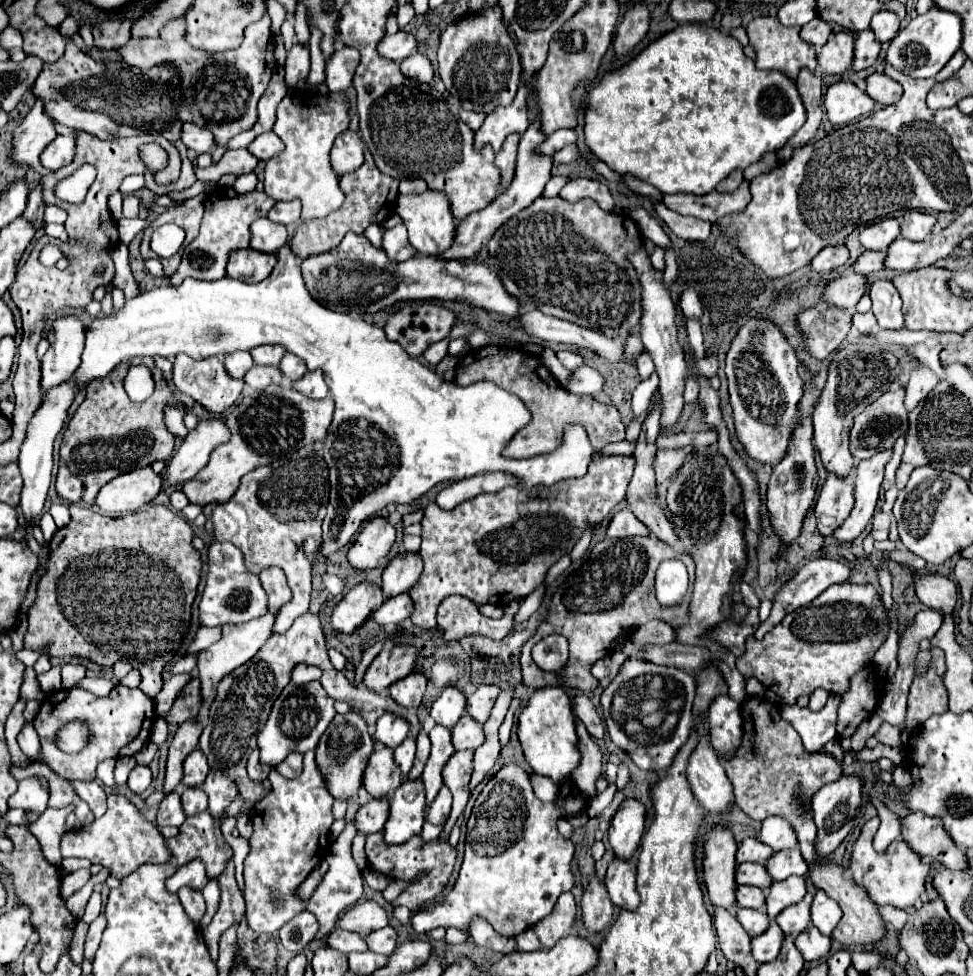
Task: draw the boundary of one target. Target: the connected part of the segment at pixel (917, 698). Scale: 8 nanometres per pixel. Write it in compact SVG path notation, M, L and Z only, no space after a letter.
M932 649L932 663L930 669L924 675L918 675L910 687L910 695L908 695L908 713L906 713L906 721L904 727L906 729L914 729L920 727L928 717L938 715L938 713L946 713L948 711L948 691L944 687L944 677L946 673L946 663L944 663L944 653L942 649Z

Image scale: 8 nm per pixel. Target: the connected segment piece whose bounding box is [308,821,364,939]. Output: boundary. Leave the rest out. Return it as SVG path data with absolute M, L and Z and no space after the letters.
M350 821L346 825L346 829L342 831L342 835L330 845L330 851L326 855L326 861L328 861L330 869L328 869L322 883L318 885L318 889L314 891L314 895L308 901L308 911L314 913L314 917L318 919L318 925L320 925L316 939L324 939L336 927L336 921L338 921L340 913L344 913L348 907L356 905L356 901L362 897L364 881L362 881L362 875L356 869L356 863L354 863L352 853L350 853L350 845L352 845L354 835L356 835L356 825L354 825L354 821Z

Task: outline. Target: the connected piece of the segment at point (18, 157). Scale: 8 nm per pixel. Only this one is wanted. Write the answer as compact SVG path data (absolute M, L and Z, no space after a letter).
M36 101L32 111L24 117L24 121L14 129L12 137L12 149L10 149L10 161L14 165L28 165L40 175L46 175L50 171L44 171L40 165L40 153L42 149L56 137L54 121L44 115L42 101Z

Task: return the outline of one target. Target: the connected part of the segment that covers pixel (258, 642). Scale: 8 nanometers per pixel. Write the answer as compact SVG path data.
M266 613L264 617L254 619L254 621L248 621L248 623L222 625L222 639L218 643L210 645L206 651L200 651L200 655L198 655L198 677L202 681L202 695L204 695L204 699L208 699L210 693L216 691L216 685L218 685L218 681L224 675L228 675L238 665L250 661L256 655L256 651L272 635L272 623L274 623L274 615L272 613Z

